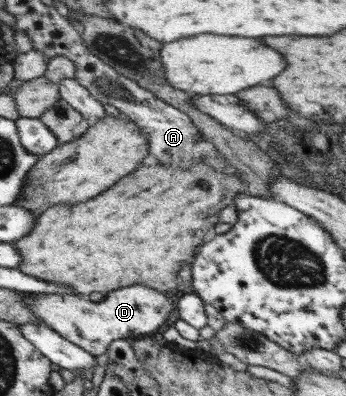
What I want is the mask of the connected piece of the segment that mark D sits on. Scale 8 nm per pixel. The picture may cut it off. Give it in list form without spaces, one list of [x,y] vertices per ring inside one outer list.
[[[133,285],[133,287],[125,287],[125,289],[117,289],[117,291],[113,291],[111,295],[107,295],[107,297],[100,302],[93,302],[91,300],[85,301],[85,299],[81,299],[79,295],[69,295],[69,294],[30,294],[25,293],[28,295],[28,298],[26,299],[26,303],[28,303],[28,308],[33,312],[33,315],[36,315],[38,319],[40,319],[41,323],[47,324],[53,331],[56,331],[61,337],[64,337],[65,339],[71,340],[75,345],[81,346],[85,351],[88,351],[91,355],[103,355],[103,353],[108,352],[108,347],[110,346],[110,343],[112,341],[115,341],[116,339],[132,339],[137,338],[139,335],[143,334],[151,334],[156,329],[159,329],[163,323],[165,323],[165,320],[169,317],[169,313],[171,313],[171,310],[175,307],[175,303],[173,302],[173,298],[167,294],[167,291],[157,291],[156,289],[153,289],[152,287],[147,287],[146,285]]]

